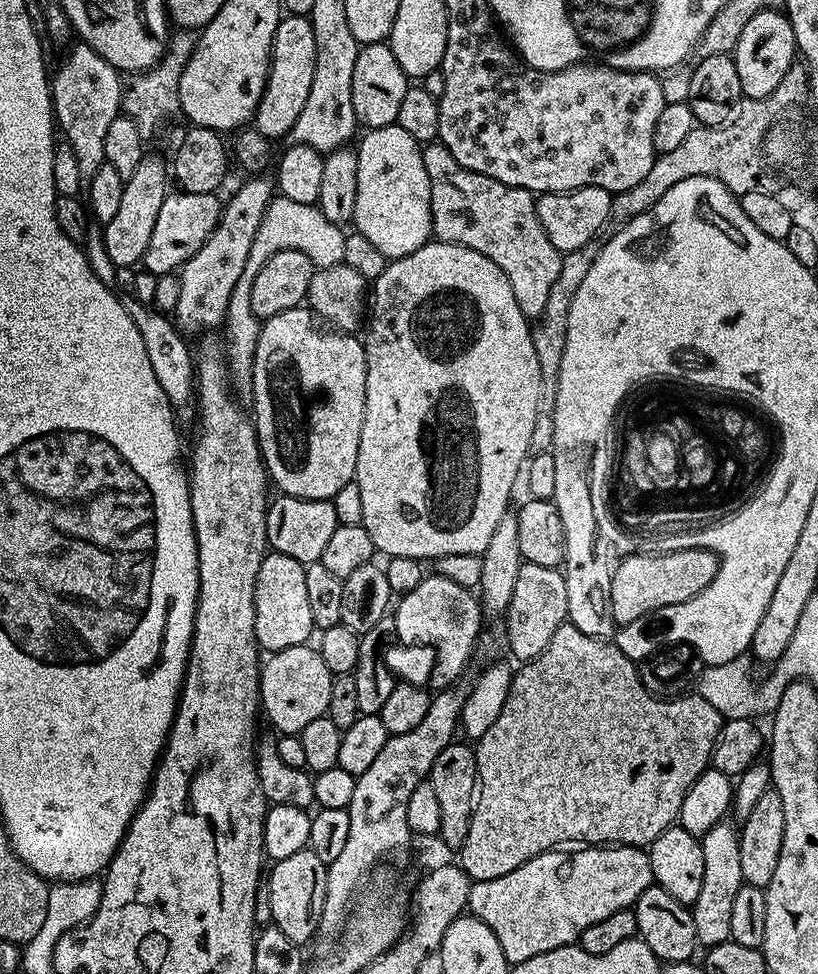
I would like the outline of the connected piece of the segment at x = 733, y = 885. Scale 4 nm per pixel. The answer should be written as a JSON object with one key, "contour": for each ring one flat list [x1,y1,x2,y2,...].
{"contour":[[732,822,715,824,700,840,700,845,704,859,702,890,698,890,698,898,690,907,694,918,696,943,705,949,710,949,732,938,730,913,738,890,745,884,742,878,742,854,737,825]]}

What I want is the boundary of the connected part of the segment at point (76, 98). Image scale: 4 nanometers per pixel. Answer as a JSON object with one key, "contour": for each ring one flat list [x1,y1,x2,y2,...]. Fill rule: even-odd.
{"contour":[[76,42,65,51,56,72,51,73,52,111,63,139,74,150,78,158,78,174,87,182,98,174,104,162,106,150,106,129,114,118,121,115,120,93,121,73,106,58,102,58,83,42],[61,128,61,129,60,129]]}

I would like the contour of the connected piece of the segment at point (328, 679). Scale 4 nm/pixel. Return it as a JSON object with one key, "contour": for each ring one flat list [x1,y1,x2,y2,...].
{"contour":[[308,644,290,646,281,652,271,653,263,661,260,669,260,703,263,715,268,715,268,720,277,728,275,731,280,734,298,734,314,718,325,715,330,706,330,686,333,682,333,675,326,670,326,662,322,662,319,651]]}

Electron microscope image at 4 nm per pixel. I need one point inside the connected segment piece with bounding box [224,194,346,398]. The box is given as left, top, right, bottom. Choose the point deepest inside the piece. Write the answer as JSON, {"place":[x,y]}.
{"place":[287,225]}

